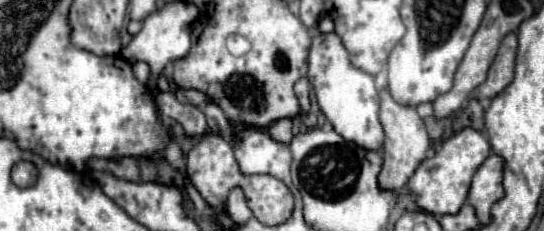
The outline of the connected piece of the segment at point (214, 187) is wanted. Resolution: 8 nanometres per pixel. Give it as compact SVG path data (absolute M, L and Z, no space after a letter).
M205 134L197 146L187 154L187 176L191 184L199 190L199 194L205 198L205 202L213 202L213 210L217 214L225 214L225 202L227 194L239 184L243 174L239 172L239 164L235 160L233 148L217 134Z

